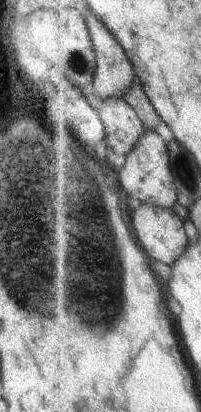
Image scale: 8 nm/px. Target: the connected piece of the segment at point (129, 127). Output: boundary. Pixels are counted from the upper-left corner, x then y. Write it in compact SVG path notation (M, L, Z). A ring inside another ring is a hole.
M115 97L105 101L100 117L103 118L107 128L107 138L101 145L114 148L119 156L128 157L146 135L145 123L125 98ZM108 120L117 122L119 128L114 127L115 124L108 124Z

